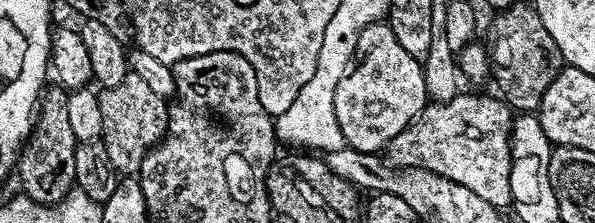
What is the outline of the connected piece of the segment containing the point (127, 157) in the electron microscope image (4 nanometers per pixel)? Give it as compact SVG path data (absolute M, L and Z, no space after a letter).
M128 72L117 87L103 89L99 93L99 102L103 128L101 140L105 151L109 151L109 163L113 163L116 173L120 175L138 174L145 155L149 155L151 148L158 145L167 133L168 102L153 92L141 75L132 72Z

